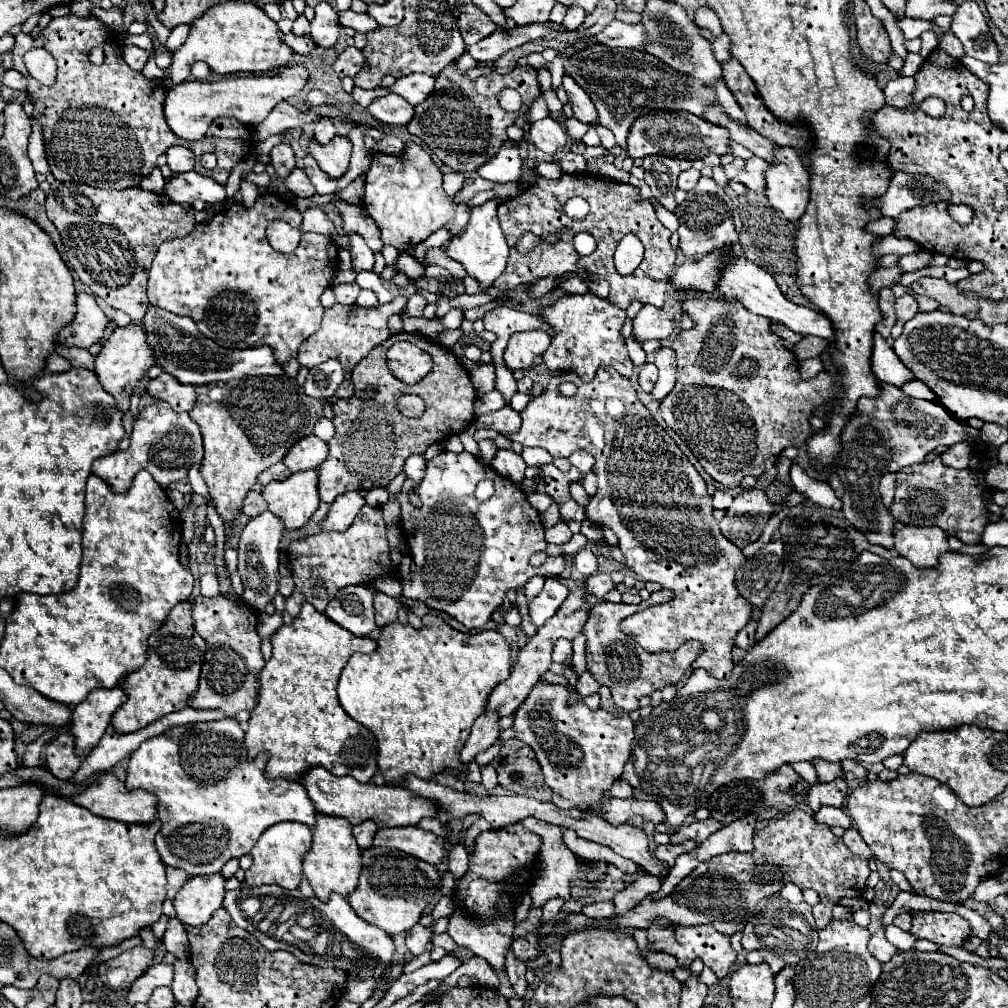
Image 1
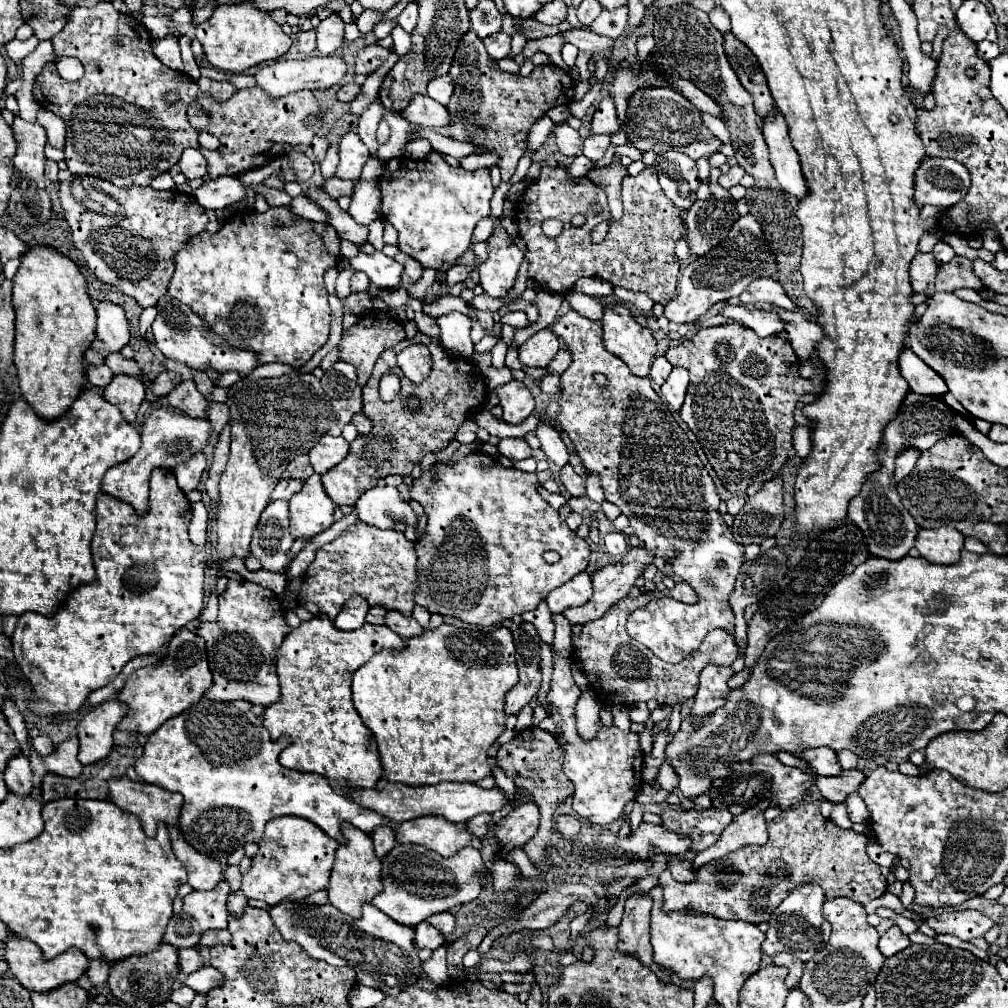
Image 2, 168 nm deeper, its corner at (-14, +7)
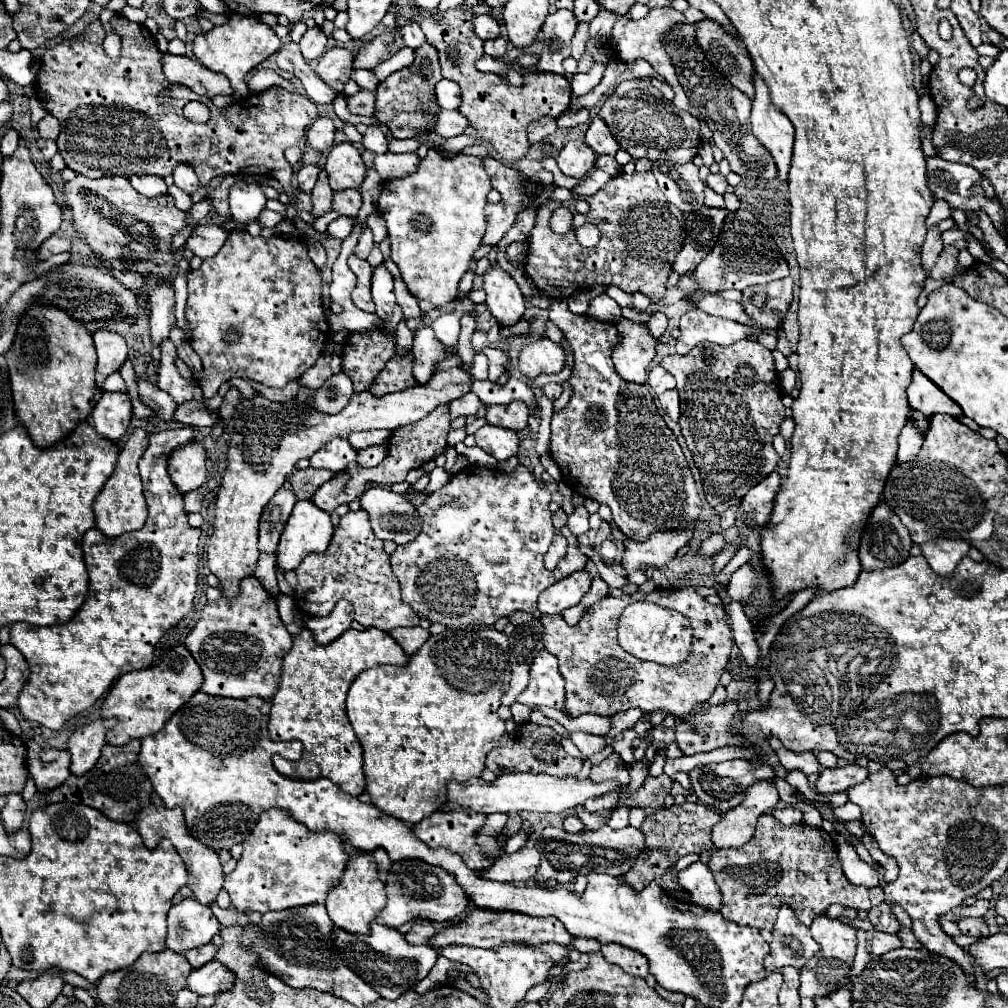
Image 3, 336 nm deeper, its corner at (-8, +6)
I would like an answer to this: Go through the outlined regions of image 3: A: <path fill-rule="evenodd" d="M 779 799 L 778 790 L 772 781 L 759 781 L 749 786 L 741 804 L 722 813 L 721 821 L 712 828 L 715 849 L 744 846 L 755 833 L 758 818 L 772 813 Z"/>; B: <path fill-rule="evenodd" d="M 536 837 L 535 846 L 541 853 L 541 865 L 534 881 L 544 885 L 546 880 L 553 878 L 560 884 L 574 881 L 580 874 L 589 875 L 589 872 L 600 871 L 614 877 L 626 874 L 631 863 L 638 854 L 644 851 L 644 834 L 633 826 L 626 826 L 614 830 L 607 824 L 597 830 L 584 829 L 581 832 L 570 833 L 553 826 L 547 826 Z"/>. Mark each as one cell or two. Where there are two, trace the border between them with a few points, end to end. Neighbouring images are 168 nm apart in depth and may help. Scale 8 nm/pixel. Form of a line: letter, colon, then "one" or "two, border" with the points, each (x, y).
A: one
B: one

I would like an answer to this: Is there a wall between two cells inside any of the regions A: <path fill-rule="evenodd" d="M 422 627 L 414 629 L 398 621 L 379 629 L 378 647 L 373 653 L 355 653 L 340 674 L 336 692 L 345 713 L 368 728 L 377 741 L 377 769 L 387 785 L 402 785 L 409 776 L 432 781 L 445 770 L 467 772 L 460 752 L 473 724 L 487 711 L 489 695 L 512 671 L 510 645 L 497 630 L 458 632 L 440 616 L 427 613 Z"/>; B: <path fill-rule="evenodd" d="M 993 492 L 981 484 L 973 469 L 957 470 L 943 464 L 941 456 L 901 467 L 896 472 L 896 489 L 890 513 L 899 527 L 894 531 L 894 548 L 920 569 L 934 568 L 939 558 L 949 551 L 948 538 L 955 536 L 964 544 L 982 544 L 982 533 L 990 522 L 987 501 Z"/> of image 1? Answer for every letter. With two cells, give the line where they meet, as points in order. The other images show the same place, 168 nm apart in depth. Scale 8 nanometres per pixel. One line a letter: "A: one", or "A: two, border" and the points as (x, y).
A: one
B: two, border (899, 526), (902, 524), (936, 525), (949, 536)

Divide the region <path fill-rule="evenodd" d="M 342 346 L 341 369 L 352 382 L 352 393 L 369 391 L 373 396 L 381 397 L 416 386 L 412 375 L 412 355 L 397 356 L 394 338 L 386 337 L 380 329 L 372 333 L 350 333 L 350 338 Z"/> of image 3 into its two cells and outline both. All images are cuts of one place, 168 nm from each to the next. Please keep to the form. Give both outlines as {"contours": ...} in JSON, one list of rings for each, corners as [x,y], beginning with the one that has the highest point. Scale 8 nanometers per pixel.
{"contours":[[[[375,329],[372,333],[350,333],[350,338],[342,346],[341,369],[349,377],[350,382],[352,382],[352,393],[369,391],[369,388],[371,388],[377,376],[385,368],[387,362],[396,356],[394,338],[386,337],[380,329]]],[[[394,356],[387,362],[385,368],[377,376],[376,381],[369,388],[373,396],[385,396],[392,392],[400,392],[416,386],[412,375],[413,358],[408,356]]]]}

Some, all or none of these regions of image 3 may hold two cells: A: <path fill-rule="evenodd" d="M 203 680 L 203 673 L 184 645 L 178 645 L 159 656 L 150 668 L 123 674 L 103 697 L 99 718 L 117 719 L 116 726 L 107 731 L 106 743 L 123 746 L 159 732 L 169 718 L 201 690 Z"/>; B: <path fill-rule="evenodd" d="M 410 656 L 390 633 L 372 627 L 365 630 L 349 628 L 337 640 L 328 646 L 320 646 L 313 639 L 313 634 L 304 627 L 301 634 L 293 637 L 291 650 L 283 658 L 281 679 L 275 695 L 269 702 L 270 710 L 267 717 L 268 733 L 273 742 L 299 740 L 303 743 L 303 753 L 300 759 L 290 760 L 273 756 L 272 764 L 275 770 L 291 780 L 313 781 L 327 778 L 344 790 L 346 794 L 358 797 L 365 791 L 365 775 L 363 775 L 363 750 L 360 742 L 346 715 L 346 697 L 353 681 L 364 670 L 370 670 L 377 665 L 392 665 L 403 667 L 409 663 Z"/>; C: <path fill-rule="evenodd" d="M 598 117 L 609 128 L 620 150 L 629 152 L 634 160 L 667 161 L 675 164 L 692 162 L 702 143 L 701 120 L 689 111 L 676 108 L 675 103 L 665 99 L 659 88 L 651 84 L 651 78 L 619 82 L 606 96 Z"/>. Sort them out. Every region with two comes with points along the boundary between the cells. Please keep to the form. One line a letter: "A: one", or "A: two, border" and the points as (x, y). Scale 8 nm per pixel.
A: one
B: one
C: one

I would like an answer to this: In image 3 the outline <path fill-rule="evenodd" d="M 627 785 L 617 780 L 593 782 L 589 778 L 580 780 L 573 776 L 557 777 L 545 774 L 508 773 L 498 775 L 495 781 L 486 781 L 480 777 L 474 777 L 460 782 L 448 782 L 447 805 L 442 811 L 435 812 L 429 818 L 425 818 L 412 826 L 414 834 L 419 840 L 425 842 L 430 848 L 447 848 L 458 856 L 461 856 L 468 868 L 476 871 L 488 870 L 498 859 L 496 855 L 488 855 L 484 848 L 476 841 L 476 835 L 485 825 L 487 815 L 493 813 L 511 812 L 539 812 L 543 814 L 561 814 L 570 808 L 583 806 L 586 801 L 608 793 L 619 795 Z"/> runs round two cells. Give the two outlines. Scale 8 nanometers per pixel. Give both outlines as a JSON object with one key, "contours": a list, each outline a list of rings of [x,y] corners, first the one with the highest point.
{"contours":[[[[508,773],[498,775],[495,781],[486,781],[480,777],[474,777],[460,782],[448,782],[448,799],[446,810],[452,807],[468,807],[472,810],[481,811],[485,815],[493,813],[511,812],[539,812],[543,814],[561,814],[570,808],[583,806],[586,801],[608,793],[619,795],[621,790],[625,790],[627,785],[619,783],[617,780],[607,780],[603,782],[593,782],[589,778],[580,780],[573,776],[557,777],[545,774],[531,773]]],[[[463,806],[452,807],[451,810],[442,809],[442,811],[435,812],[429,818],[421,820],[419,824],[412,826],[412,830],[417,838],[425,842],[430,848],[443,847],[452,850],[452,852],[461,856],[461,859],[468,868],[483,871],[488,870],[498,859],[496,855],[485,853],[482,845],[476,841],[476,835],[478,835],[482,826],[485,825],[485,819],[487,819],[487,815],[481,811]]]]}

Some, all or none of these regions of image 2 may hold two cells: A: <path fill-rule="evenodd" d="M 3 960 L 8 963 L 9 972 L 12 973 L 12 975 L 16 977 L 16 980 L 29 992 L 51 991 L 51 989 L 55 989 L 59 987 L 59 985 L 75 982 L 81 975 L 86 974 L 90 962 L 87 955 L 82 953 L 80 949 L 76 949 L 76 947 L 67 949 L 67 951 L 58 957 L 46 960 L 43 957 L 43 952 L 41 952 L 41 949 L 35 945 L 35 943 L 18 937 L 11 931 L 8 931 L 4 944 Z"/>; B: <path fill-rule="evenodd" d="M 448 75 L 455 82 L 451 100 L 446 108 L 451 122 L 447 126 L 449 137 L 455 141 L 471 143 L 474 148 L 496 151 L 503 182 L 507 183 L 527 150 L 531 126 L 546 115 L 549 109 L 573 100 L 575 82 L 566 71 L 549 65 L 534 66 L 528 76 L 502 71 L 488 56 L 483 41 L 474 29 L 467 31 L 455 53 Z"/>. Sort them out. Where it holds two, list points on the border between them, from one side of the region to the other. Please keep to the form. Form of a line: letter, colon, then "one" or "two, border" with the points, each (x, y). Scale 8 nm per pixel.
A: one
B: one

